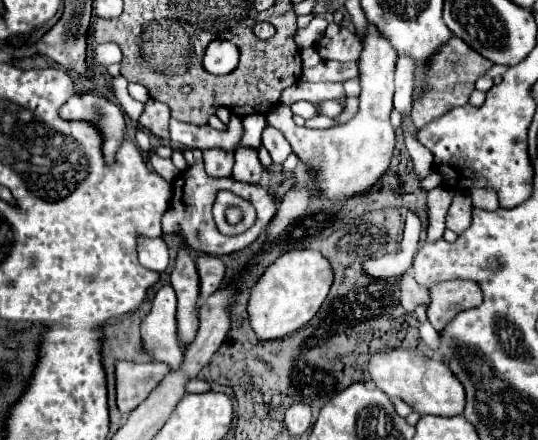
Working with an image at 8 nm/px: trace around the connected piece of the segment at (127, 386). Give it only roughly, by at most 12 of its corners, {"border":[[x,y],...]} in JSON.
{"border":[[118,362],[116,394],[136,410],[170,372],[164,362]]}

